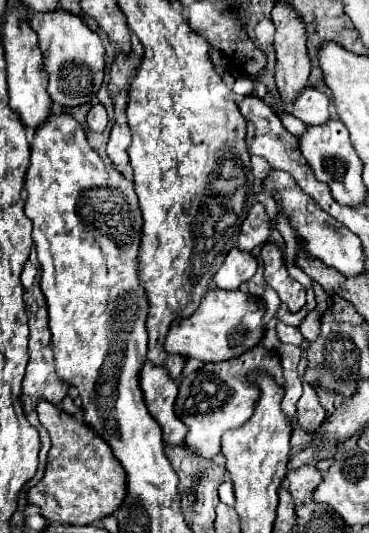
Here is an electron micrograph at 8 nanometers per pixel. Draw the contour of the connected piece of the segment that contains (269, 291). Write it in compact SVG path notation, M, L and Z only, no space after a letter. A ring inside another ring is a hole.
M265 286L265 300L263 302L265 302L265 322L269 322L271 318L275 318L275 312L281 304L277 292L271 286Z

